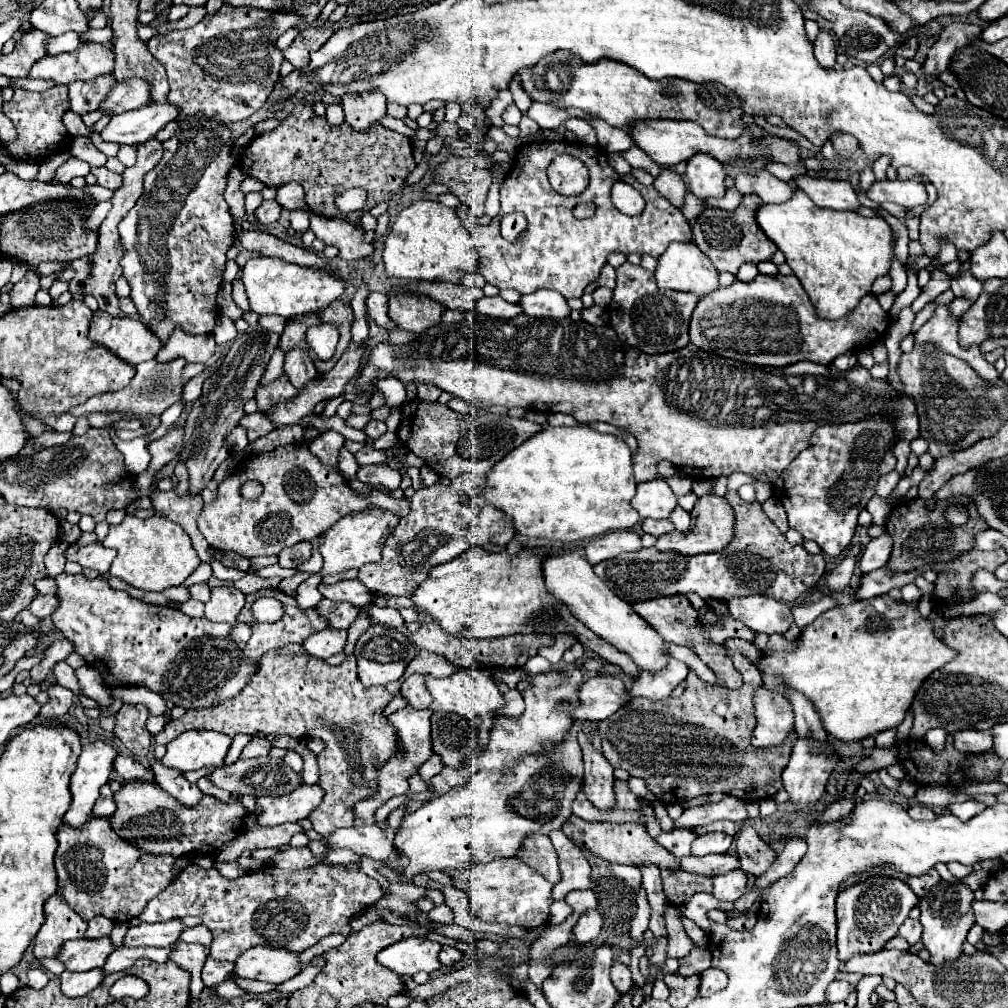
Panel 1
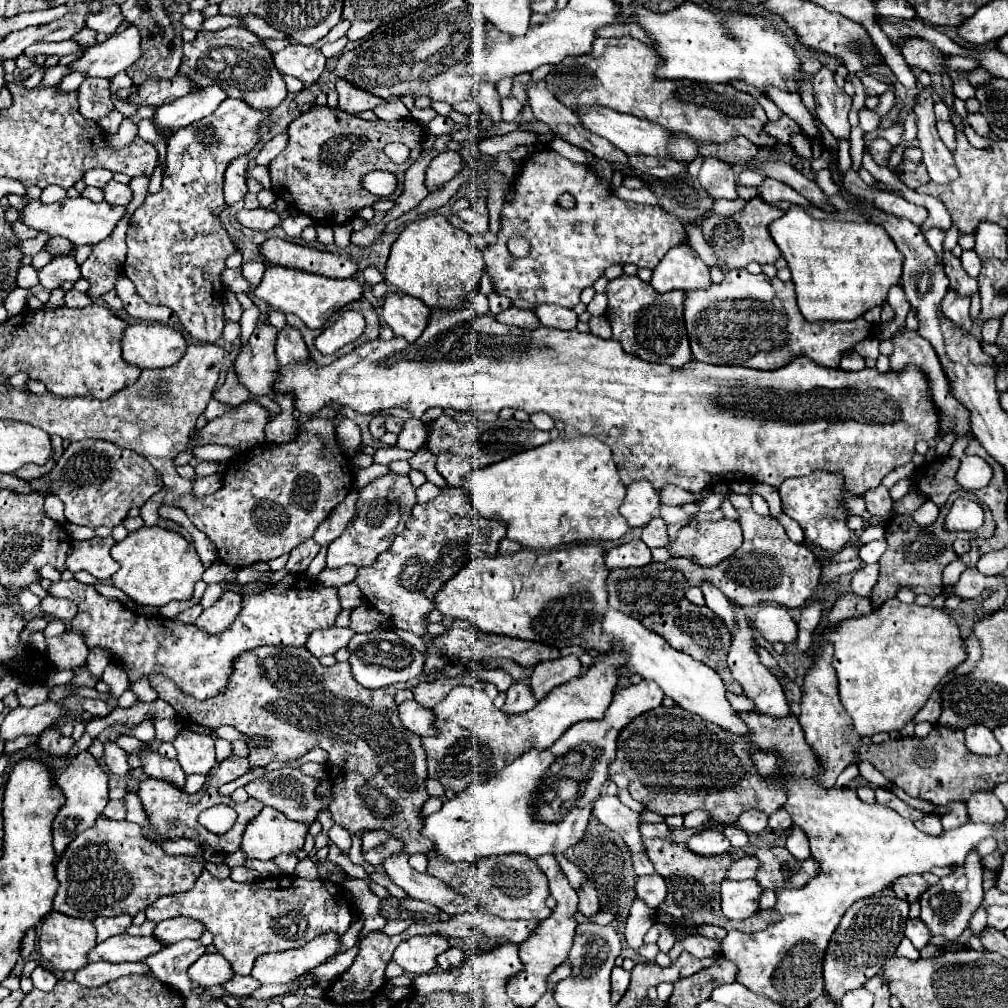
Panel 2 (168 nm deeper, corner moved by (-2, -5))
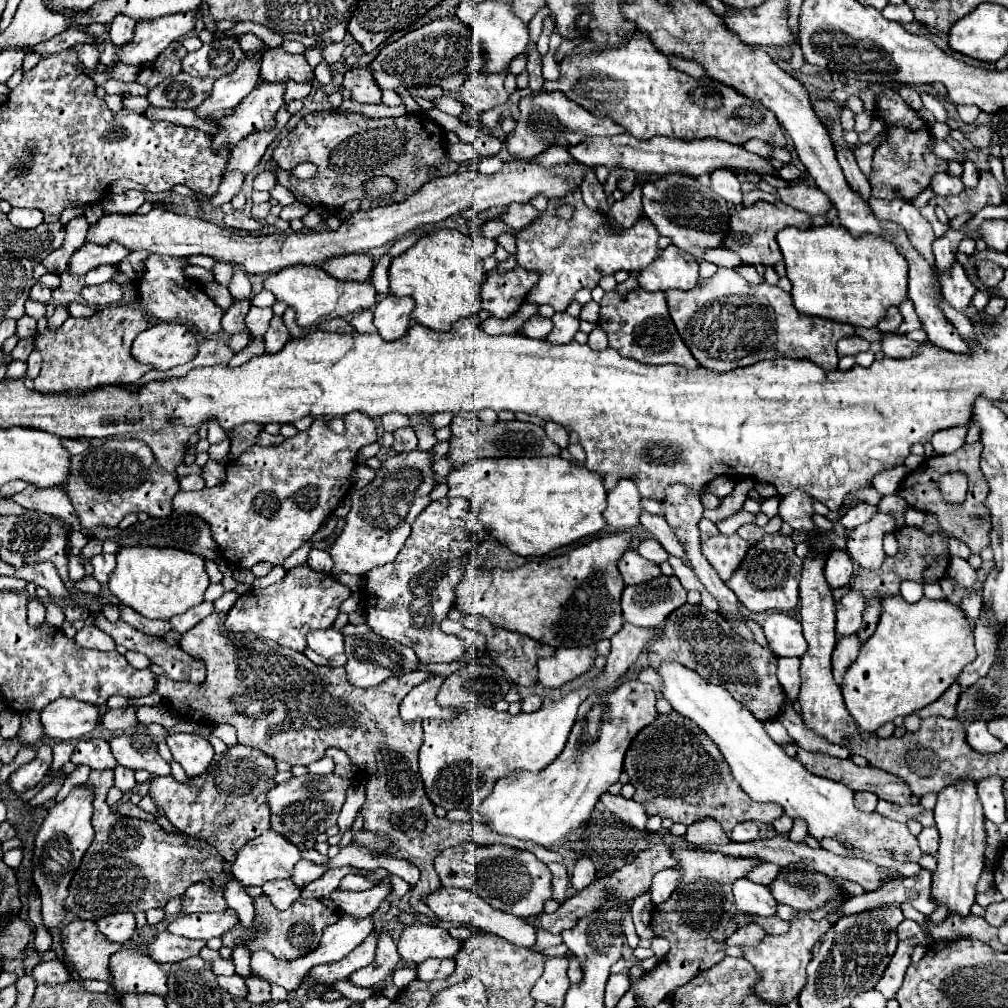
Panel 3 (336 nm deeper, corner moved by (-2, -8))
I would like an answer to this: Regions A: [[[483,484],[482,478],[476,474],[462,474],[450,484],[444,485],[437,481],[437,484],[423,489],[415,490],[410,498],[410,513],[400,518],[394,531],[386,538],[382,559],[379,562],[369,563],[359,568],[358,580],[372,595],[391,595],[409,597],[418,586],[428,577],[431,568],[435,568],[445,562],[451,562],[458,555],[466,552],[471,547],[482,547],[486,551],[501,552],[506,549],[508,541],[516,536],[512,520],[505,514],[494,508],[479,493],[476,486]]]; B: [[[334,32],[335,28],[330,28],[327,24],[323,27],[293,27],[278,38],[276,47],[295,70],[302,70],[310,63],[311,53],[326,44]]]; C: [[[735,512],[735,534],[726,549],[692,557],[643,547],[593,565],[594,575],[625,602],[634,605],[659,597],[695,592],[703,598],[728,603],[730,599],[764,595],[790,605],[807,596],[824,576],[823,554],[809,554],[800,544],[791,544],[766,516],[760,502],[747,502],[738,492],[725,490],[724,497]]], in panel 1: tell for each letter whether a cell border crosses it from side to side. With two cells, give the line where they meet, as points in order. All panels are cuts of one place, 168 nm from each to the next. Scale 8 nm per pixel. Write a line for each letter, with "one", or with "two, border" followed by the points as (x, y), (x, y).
A: one
B: two, border (301, 28), (288, 47), (282, 51)
C: one

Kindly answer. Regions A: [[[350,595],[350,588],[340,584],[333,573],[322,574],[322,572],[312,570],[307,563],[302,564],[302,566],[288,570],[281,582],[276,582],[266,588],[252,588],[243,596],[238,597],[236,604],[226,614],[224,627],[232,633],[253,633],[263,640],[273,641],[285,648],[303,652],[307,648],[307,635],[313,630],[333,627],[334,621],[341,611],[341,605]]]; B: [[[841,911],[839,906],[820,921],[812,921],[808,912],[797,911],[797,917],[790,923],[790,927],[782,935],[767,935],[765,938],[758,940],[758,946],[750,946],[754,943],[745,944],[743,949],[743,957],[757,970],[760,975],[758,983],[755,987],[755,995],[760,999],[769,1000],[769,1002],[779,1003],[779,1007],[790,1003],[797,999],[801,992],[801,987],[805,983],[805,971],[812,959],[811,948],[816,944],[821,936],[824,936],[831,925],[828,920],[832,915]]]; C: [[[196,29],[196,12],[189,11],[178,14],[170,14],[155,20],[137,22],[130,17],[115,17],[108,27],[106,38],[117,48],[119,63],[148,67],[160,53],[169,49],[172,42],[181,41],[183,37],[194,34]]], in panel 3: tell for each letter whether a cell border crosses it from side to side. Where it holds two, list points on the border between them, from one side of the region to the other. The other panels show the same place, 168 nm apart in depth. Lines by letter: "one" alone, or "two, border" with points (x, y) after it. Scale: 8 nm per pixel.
A: one
B: one
C: two, border (137, 22), (134, 27), (134, 38), (117, 49)

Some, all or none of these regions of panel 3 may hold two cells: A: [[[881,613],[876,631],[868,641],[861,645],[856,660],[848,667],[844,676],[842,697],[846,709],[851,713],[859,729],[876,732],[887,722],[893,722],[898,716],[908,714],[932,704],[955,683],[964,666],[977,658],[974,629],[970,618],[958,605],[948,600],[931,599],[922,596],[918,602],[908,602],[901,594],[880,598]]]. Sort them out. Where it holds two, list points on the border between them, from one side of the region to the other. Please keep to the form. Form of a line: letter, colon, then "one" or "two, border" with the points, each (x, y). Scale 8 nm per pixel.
A: one

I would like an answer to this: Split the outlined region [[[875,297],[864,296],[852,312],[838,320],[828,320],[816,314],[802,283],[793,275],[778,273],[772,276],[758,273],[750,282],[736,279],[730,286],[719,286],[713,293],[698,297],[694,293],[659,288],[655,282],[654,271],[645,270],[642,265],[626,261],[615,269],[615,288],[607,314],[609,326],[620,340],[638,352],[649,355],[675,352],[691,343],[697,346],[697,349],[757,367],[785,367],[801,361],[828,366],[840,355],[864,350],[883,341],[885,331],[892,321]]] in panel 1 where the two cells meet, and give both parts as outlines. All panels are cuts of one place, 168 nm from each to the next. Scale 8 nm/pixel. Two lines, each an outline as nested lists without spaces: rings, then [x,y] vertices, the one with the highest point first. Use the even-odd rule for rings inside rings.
[[[626,261],[615,269],[615,288],[607,307],[609,326],[620,340],[638,352],[649,355],[675,352],[690,343],[691,315],[698,300],[694,293],[659,288],[654,271]]]
[[[758,273],[754,280],[742,282],[736,279],[730,286],[719,286],[713,293],[699,297],[691,315],[689,326],[690,343],[697,349],[711,352],[722,358],[745,362],[757,367],[785,367],[801,361],[815,362],[828,366],[840,355],[869,348],[883,341],[885,331],[892,321],[882,310],[875,295],[867,295],[858,306],[838,320],[828,320],[816,314],[810,298],[796,276],[777,274],[775,276]]]

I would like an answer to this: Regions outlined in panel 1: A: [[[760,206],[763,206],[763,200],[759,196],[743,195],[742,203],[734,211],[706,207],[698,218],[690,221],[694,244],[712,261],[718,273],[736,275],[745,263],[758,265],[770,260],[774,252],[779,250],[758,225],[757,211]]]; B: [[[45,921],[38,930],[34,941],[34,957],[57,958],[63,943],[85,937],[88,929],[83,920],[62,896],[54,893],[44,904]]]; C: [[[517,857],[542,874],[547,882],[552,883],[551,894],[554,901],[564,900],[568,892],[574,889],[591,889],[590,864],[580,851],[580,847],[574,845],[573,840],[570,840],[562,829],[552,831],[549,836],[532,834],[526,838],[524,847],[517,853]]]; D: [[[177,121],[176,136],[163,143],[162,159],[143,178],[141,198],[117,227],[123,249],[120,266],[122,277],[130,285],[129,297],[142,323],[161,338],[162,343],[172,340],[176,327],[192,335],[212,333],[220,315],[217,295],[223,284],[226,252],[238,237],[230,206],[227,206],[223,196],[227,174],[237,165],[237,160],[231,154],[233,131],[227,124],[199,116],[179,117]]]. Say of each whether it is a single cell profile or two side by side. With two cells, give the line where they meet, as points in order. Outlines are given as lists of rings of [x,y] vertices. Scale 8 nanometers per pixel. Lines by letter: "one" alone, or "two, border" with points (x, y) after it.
A: one
B: one
C: two, border (549, 836), (549, 840), (556, 853), (560, 873), (560, 881), (553, 885)
D: one

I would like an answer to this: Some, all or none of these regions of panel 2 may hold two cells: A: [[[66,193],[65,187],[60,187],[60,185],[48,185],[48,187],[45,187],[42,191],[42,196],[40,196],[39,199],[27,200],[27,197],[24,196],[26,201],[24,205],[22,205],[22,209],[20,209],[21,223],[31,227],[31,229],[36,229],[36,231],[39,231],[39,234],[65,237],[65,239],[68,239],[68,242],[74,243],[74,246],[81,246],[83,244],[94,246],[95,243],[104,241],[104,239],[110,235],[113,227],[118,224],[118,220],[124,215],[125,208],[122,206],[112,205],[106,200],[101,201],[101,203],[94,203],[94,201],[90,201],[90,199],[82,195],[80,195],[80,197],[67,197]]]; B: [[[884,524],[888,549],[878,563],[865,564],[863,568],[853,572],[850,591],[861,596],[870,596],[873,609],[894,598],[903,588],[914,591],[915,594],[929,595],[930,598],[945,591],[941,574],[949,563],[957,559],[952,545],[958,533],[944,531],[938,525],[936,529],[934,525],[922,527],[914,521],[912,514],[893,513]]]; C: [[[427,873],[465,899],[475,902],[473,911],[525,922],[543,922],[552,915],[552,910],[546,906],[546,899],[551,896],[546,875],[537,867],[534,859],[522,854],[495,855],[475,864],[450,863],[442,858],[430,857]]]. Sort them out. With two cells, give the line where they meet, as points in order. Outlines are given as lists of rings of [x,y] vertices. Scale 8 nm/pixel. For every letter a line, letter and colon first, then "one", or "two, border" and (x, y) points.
A: two, border (66, 197), (49, 203), (39, 199)
B: two, border (878, 563), (878, 575), (870, 591), (870, 596)
C: one

